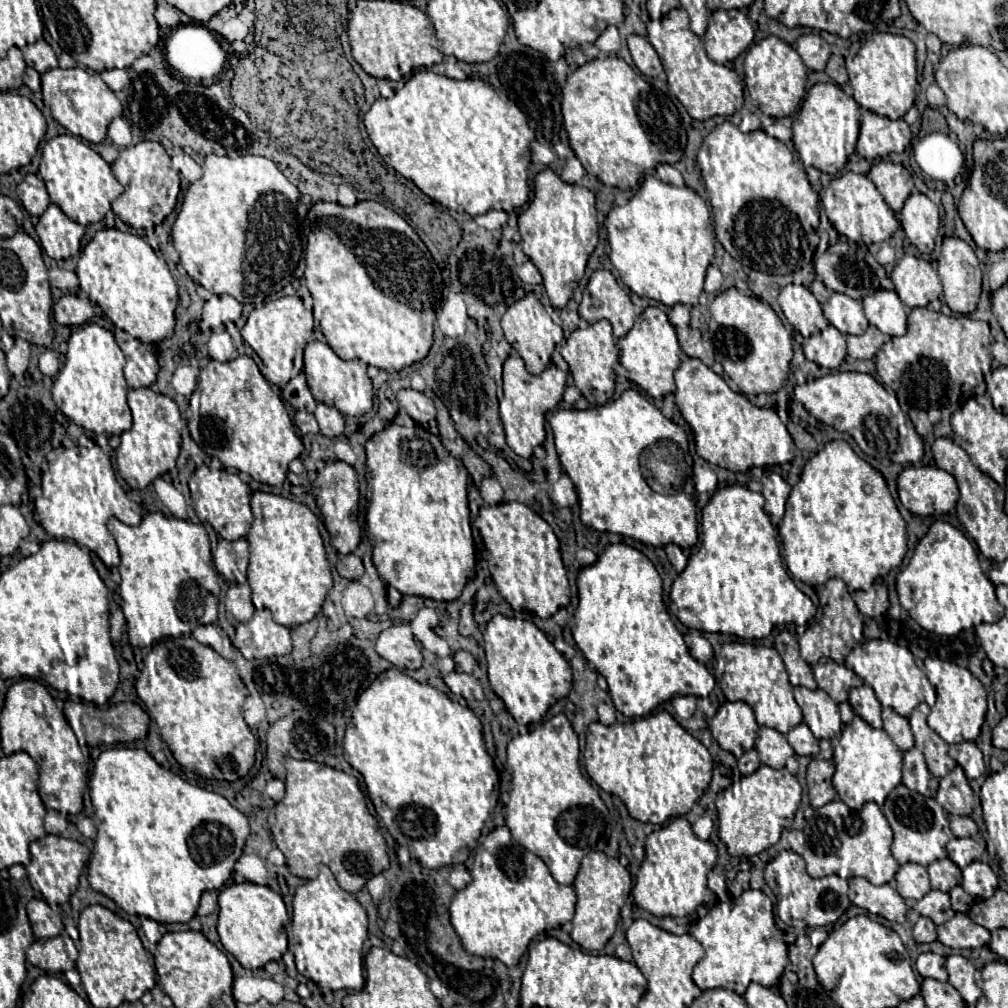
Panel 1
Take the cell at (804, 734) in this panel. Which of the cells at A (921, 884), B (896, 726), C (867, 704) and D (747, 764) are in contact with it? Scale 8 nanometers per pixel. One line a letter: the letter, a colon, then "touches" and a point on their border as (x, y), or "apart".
A: apart
B: apart
C: apart
D: apart

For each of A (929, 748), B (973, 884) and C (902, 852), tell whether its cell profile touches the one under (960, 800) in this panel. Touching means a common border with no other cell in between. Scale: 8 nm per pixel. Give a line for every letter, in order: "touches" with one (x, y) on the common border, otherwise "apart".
A: touches (948, 771)
B: apart
C: touches (941, 805)

